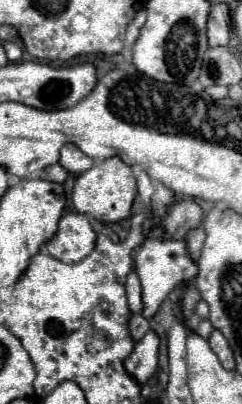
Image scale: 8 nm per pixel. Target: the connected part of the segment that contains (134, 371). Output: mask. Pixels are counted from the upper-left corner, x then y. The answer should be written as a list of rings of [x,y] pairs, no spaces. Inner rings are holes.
[[[147,333],[141,341],[137,341],[133,345],[133,351],[123,361],[123,367],[125,367],[127,375],[133,381],[137,381],[139,385],[149,383],[149,379],[155,373],[155,367],[157,367],[157,347],[159,347],[157,335],[155,333]]]

